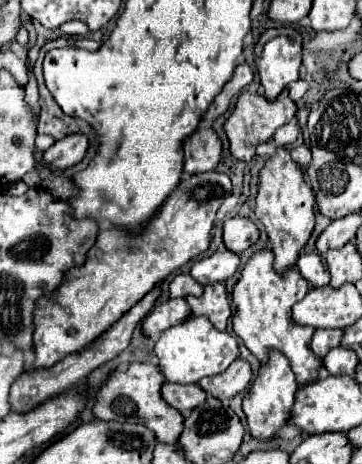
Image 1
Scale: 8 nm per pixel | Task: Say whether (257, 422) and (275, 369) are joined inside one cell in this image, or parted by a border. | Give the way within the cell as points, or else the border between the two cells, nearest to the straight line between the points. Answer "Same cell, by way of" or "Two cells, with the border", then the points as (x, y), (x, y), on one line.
Same cell, by way of (257, 416), (263, 401)

